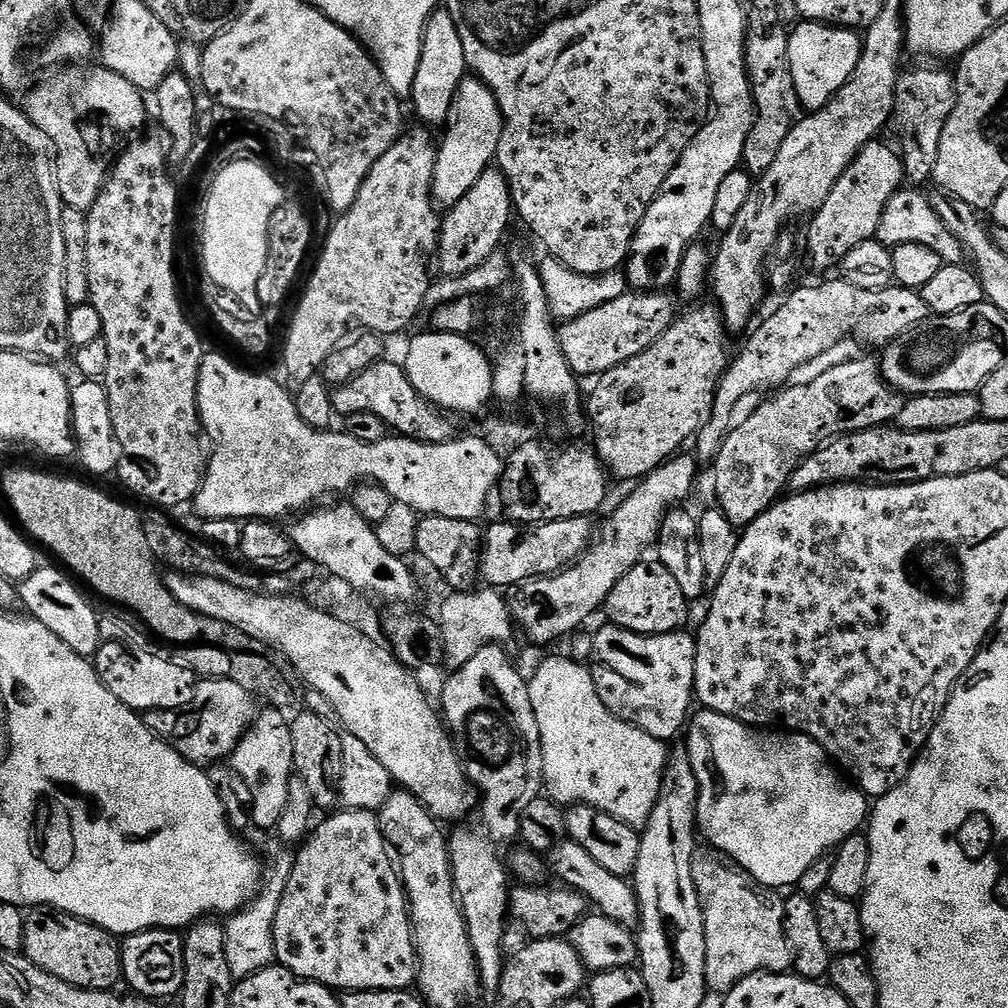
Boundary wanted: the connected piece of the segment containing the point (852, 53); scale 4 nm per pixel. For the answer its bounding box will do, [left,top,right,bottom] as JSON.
[788,22,862,112]

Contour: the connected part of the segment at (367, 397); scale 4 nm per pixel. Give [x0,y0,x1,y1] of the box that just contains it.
[332,360,453,444]

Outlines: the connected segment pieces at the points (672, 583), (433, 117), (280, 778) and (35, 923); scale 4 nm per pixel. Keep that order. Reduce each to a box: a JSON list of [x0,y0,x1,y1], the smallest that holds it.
[[602,562,688,636],[410,6,468,125],[230,710,294,829],[22,910,124,992]]

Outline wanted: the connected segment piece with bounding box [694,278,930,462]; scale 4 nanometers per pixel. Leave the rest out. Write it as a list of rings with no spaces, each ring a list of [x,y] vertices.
[[[842,278],[835,279],[817,288],[789,291],[784,298],[788,300],[777,306],[760,329],[749,338],[737,358],[735,355],[717,385],[712,417],[695,437],[694,456],[697,461],[715,461],[722,442],[733,427],[732,415],[743,402],[744,396],[751,392],[767,393],[769,390],[783,389],[791,381],[788,379],[803,364],[818,359],[827,348],[834,347],[851,332],[860,340],[887,346],[929,319],[928,307],[917,289],[893,286],[882,290],[858,290],[858,286],[850,286],[850,282]]]

